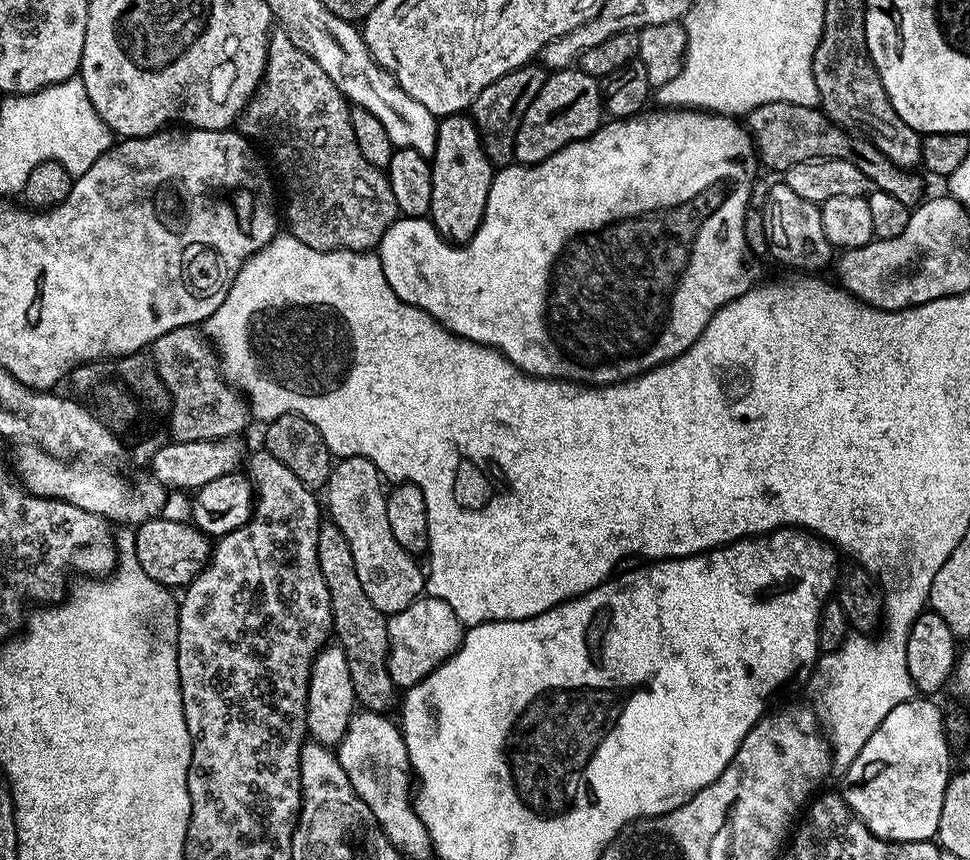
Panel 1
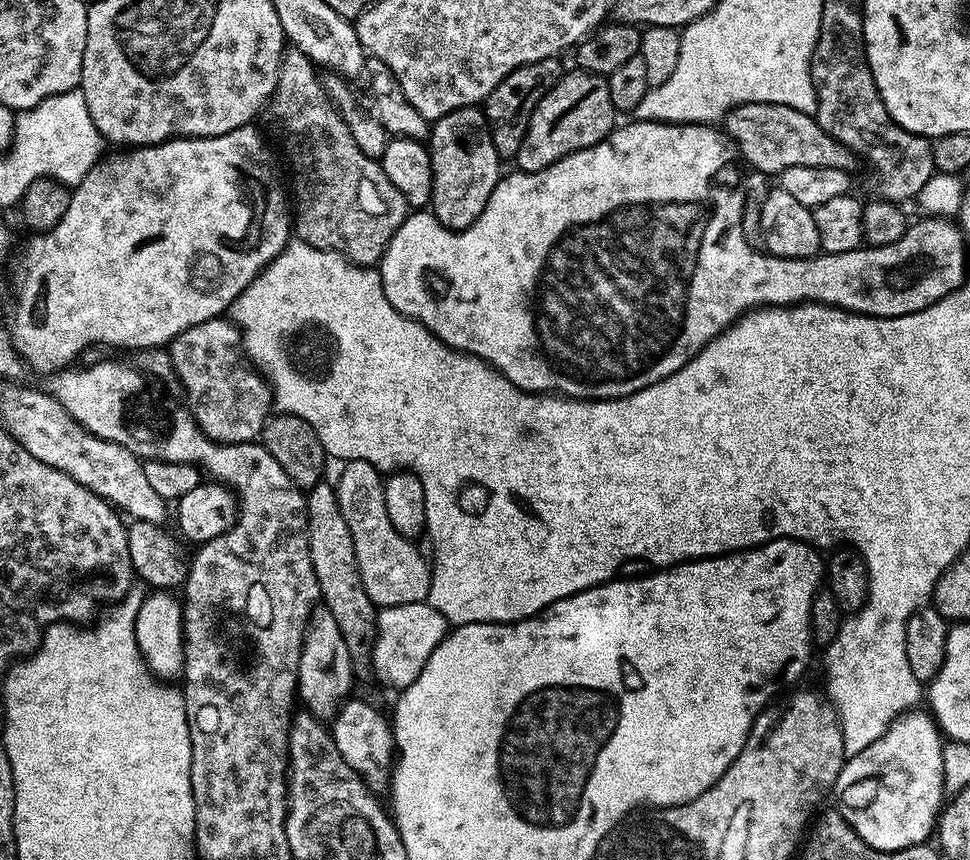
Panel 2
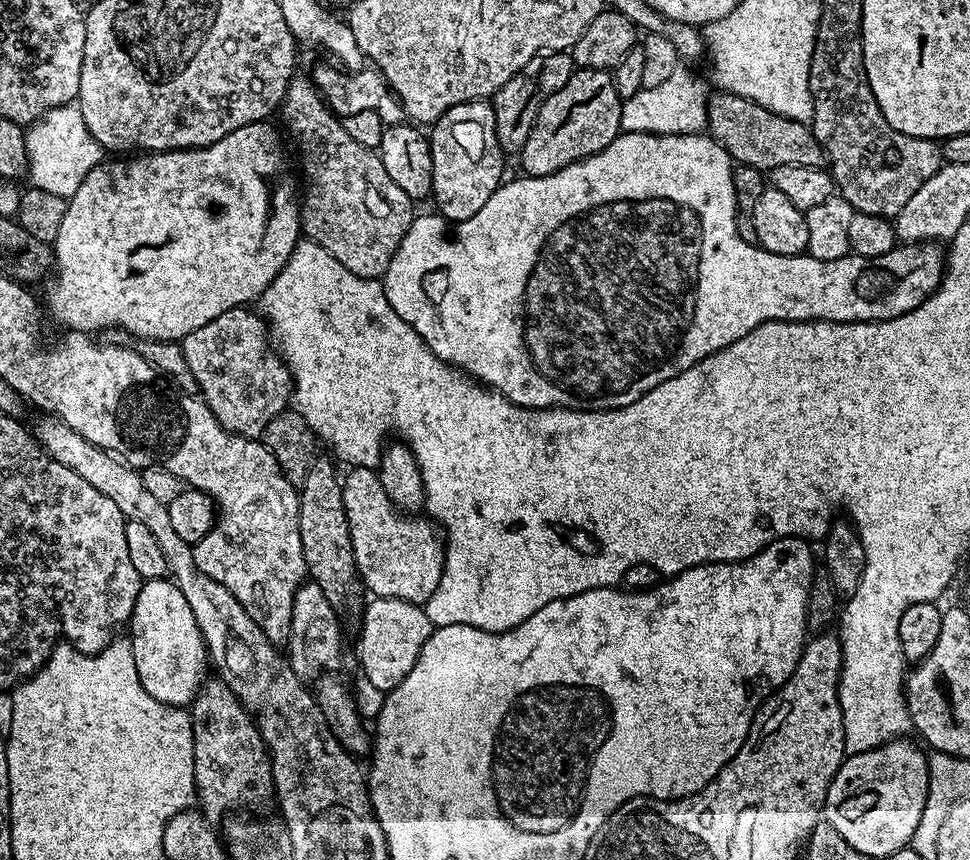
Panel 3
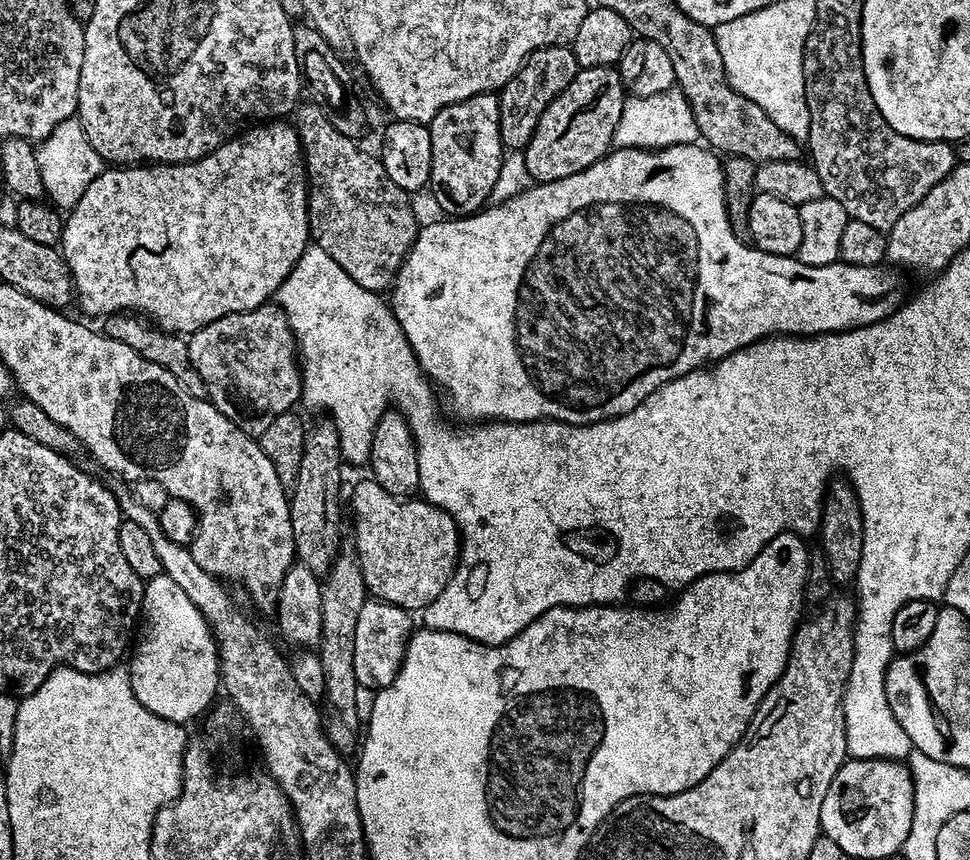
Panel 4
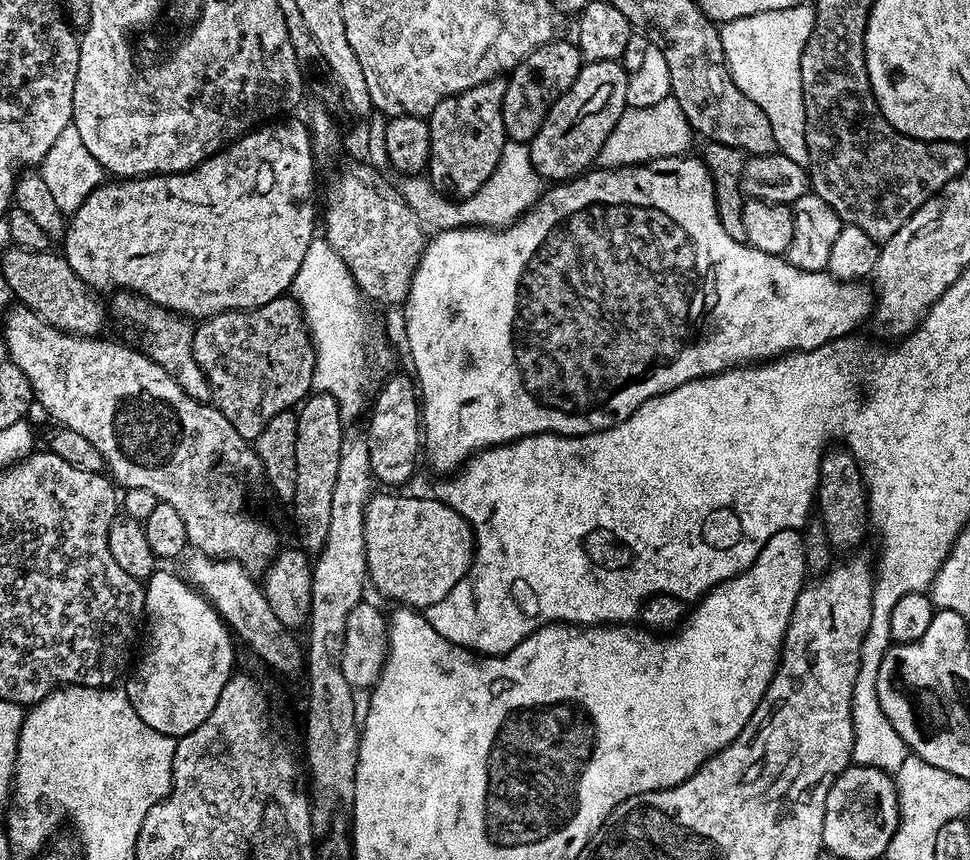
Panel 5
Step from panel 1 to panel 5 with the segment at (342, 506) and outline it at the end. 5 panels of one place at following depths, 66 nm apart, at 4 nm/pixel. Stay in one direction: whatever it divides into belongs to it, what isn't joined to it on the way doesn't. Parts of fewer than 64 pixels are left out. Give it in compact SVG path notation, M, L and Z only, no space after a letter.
M388 490L380 491L377 491L375 494L373 494L373 496L370 497L370 499L368 500L368 505L366 506L366 510L364 511L364 529L366 530L366 562L368 563L368 579L370 581L371 587L376 587L382 595L389 596L390 599L396 600L392 602L395 602L397 605L407 606L410 608L415 608L417 610L427 610L430 606L434 606L434 602L442 602L442 598L446 598L446 594L450 594L450 590L454 590L454 586L458 586L458 582L462 582L462 578L470 570L470 566L472 565L472 561L476 554L476 540L474 537L472 537L472 527L468 525L468 523L466 522L466 518L462 518L462 514L458 514L454 511L453 508L451 508L450 506L446 506L443 500L438 500L435 498L429 498L429 500L427 500L427 498L424 496L396 496L400 494L393 494Z

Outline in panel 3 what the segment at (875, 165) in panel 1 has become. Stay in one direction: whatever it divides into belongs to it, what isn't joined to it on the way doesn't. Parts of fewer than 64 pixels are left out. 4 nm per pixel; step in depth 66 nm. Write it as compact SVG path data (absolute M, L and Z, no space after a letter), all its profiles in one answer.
M720 90L717 93L717 96L713 95L708 101L706 128L712 139L718 141L732 155L733 161L737 165L771 170L778 166L814 166L818 168L825 163L824 150L814 138L809 125L786 118L782 114L774 114L770 110L766 110L766 106L741 96L735 96L733 92Z

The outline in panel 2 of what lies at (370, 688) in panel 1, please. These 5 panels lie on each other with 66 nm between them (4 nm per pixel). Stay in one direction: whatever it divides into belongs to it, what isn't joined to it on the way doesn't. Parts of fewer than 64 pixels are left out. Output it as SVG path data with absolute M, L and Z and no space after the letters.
M321 482L307 489L308 541L310 562L314 562L314 578L318 578L320 600L323 607L334 614L342 638L346 638L346 650L350 650L352 666L357 677L368 676L372 658L372 644L376 640L376 613L370 594L362 586L358 570L358 558L354 554L354 538L350 538L350 526L342 518L342 506L338 506L335 487Z

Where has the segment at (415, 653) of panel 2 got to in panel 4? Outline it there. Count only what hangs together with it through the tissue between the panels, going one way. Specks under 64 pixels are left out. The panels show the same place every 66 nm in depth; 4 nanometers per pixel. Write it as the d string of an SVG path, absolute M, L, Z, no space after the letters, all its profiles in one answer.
M375 598L364 601L362 610L358 610L358 626L354 626L354 678L359 687L379 690L394 682L414 631L408 616L409 609L396 604Z

